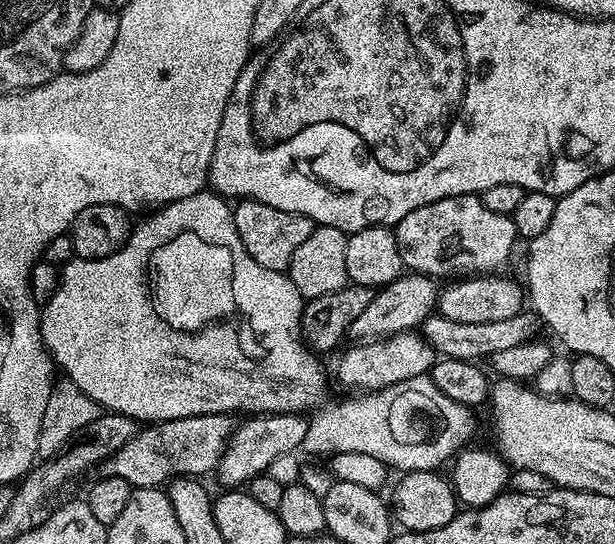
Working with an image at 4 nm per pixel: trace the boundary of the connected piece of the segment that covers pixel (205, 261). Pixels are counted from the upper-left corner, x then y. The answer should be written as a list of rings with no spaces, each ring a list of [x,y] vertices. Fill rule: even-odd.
[[[202,191],[191,195],[187,199],[179,199],[175,203],[166,205],[154,212],[141,226],[134,228],[130,232],[129,239],[123,248],[119,251],[107,255],[106,257],[98,257],[96,261],[83,261],[74,259],[60,267],[61,281],[57,284],[55,295],[51,295],[44,302],[43,308],[40,310],[41,315],[41,338],[45,344],[45,349],[50,357],[53,358],[53,364],[58,370],[61,369],[68,380],[73,381],[77,387],[92,399],[102,410],[110,413],[122,413],[128,417],[132,417],[138,423],[160,423],[163,421],[174,421],[175,419],[187,419],[191,415],[207,415],[208,413],[227,413],[237,415],[237,412],[245,413],[241,415],[264,415],[266,413],[297,413],[304,414],[304,409],[309,409],[321,396],[325,393],[325,369],[321,366],[322,358],[318,354],[310,351],[305,342],[301,339],[301,311],[303,308],[303,298],[299,295],[299,291],[295,287],[295,283],[291,283],[291,279],[285,273],[279,271],[267,271],[267,267],[259,267],[259,263],[255,263],[255,259],[251,259],[251,255],[247,255],[247,251],[243,247],[243,243],[239,240],[239,231],[235,231],[235,219],[230,202],[224,196],[218,195],[213,191]]]

